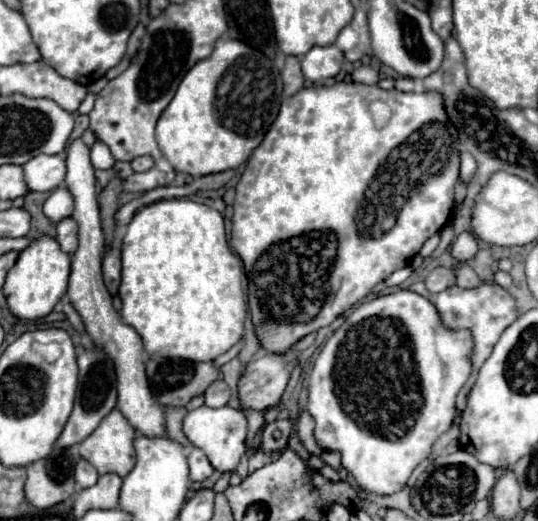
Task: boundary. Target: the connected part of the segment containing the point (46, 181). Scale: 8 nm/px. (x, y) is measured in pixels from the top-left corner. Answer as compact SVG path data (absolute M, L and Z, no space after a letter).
M39 154L31 158L25 166L25 180L29 190L35 192L49 192L63 184L65 180L65 158L61 154L47 156Z

